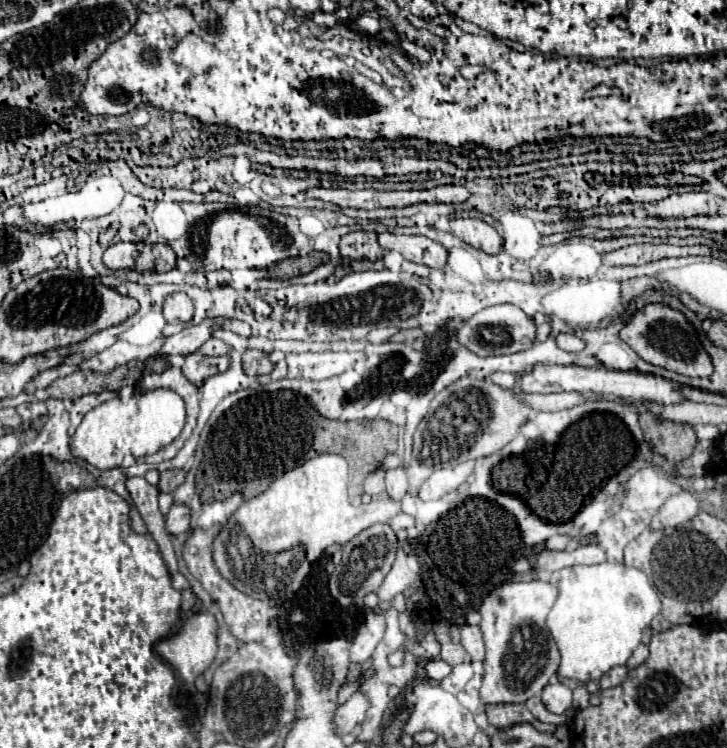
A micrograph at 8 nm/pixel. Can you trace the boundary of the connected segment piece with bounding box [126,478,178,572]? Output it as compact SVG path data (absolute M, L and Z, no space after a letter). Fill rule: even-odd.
M128 478L126 482L126 488L134 500L134 506L138 508L138 512L142 514L152 538L156 540L158 548L160 548L160 554L168 566L170 572L176 572L176 556L174 556L174 550L172 550L172 542L170 542L170 536L164 528L164 518L158 510L158 490L156 486L148 484L144 478Z

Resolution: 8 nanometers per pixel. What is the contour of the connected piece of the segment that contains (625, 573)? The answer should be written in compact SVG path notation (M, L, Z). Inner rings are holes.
M622 562L562 568L552 574L550 582L560 590L546 620L562 654L558 676L578 682L602 678L610 668L626 664L640 644L642 630L662 608L648 576Z

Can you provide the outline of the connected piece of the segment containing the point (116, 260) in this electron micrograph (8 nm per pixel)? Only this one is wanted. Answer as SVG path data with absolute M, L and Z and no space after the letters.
M118 242L106 248L102 260L110 270L120 270L120 268L134 268L136 256L138 248L134 242Z

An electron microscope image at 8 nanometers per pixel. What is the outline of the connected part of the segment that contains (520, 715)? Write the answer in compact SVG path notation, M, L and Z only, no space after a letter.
M488 704L488 708L484 708L484 710L488 716L488 722L496 728L506 728L512 724L530 722L540 732L554 732L556 730L554 724L542 724L540 720L536 720L532 716L532 712L526 708L526 704Z

